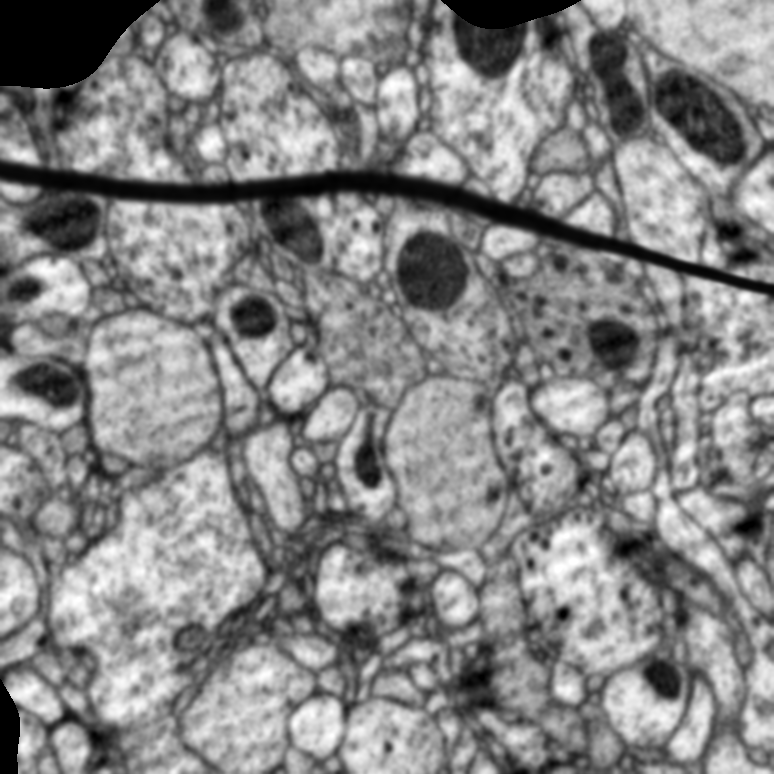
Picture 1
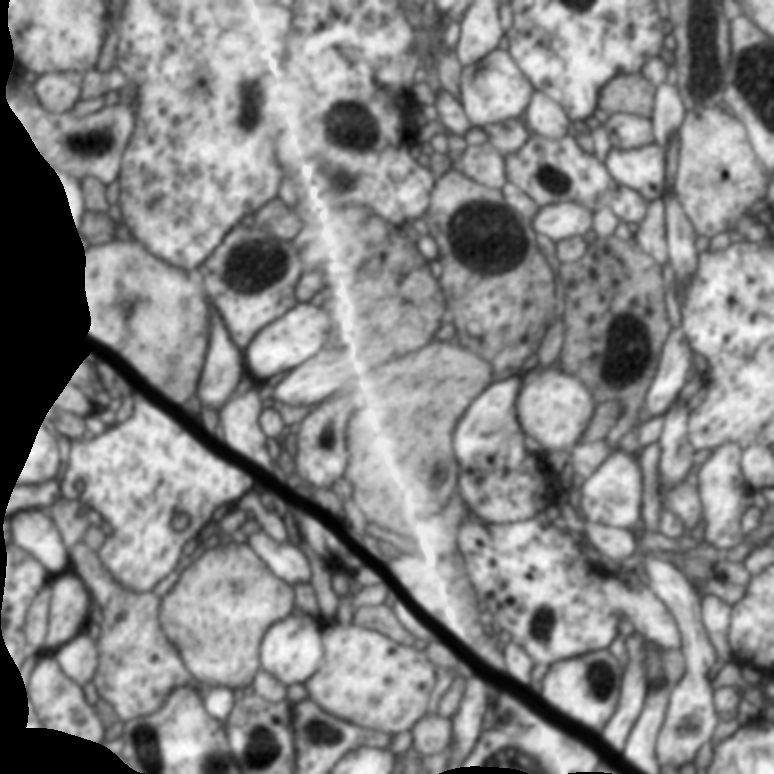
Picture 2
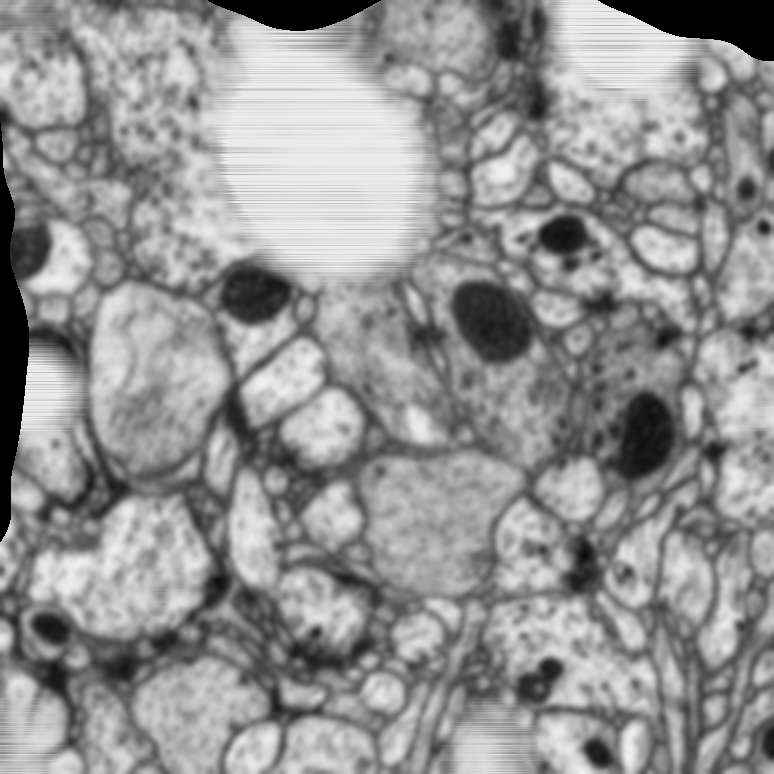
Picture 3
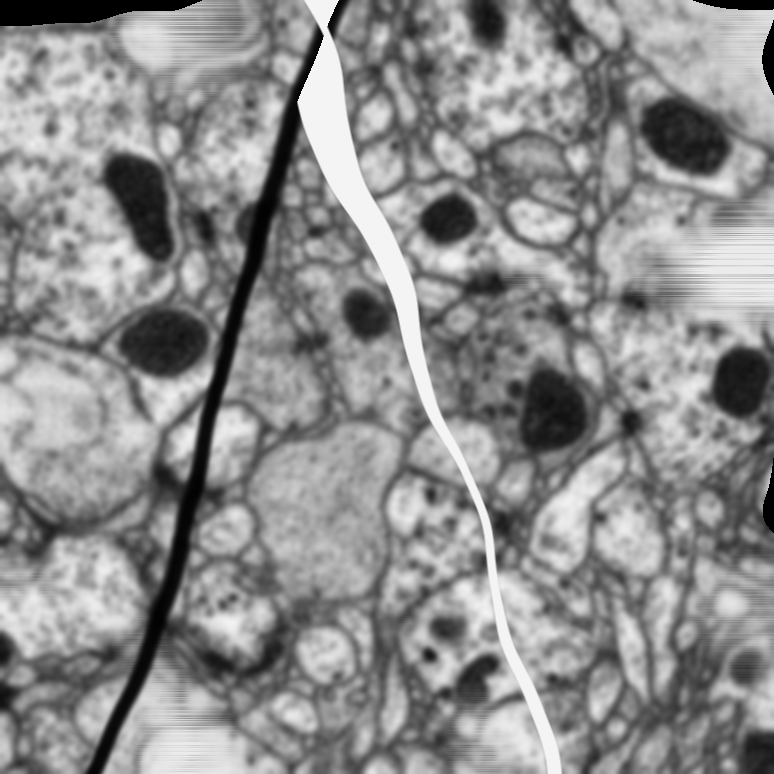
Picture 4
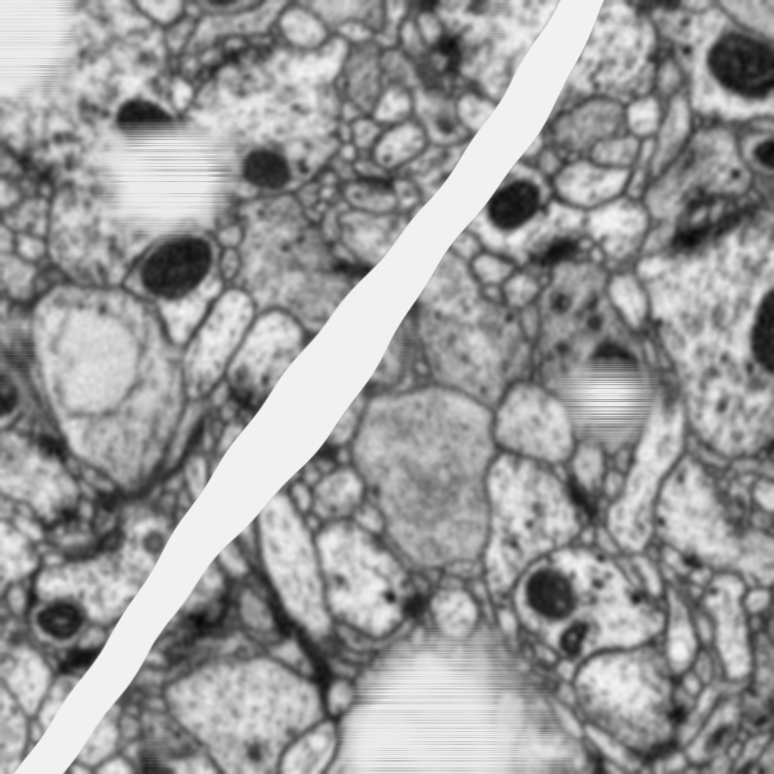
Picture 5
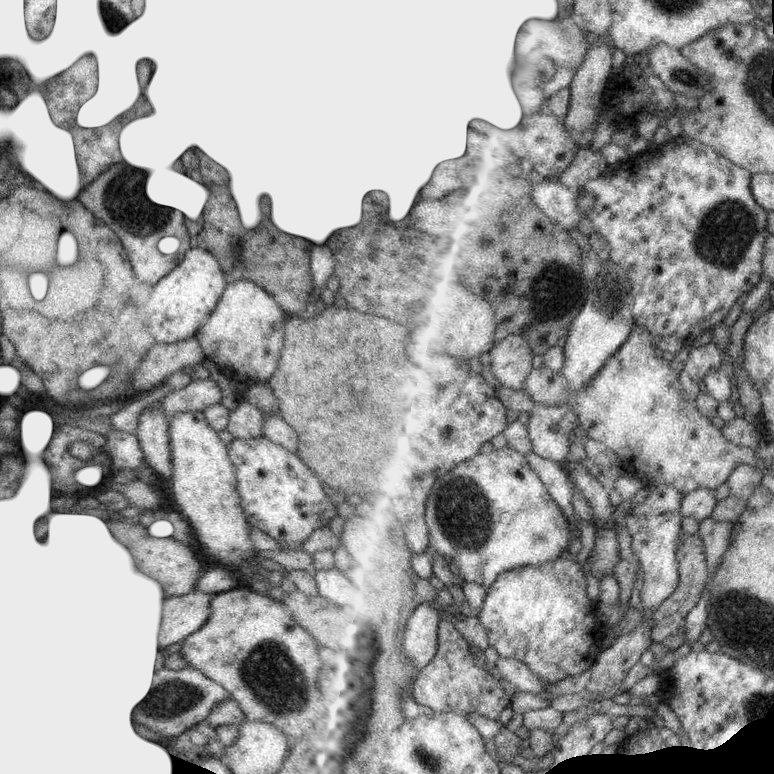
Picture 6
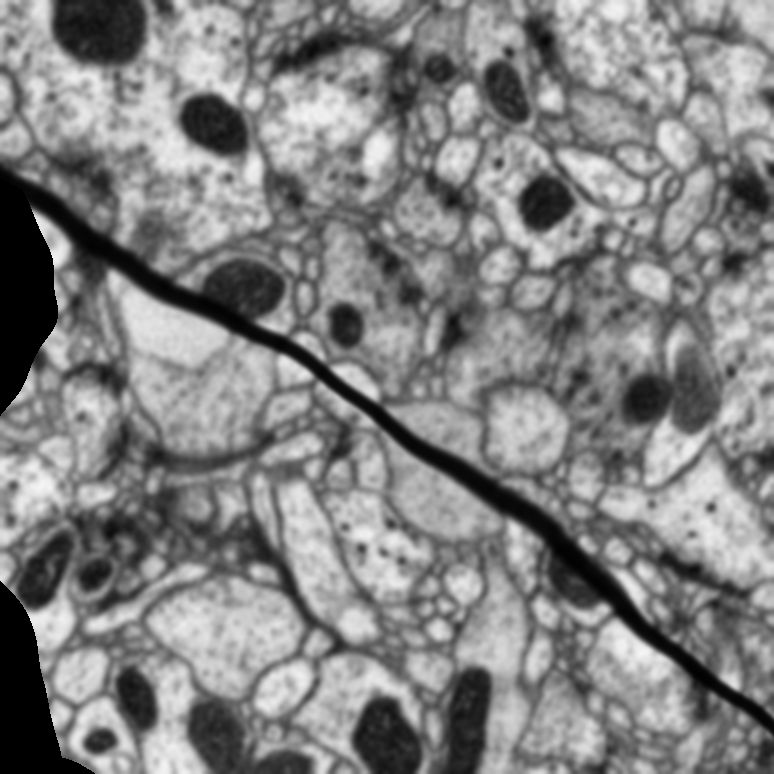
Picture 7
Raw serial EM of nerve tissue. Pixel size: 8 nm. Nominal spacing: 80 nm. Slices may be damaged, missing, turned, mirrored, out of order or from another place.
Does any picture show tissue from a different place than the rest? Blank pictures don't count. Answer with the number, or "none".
none

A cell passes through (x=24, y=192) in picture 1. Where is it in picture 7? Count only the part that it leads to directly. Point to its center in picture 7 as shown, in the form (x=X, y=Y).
(x=15, y=140)

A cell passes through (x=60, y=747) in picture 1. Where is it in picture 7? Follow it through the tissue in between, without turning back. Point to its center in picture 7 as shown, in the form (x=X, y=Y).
(x=79, y=674)

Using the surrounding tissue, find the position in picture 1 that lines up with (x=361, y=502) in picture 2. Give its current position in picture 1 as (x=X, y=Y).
(x=413, y=527)

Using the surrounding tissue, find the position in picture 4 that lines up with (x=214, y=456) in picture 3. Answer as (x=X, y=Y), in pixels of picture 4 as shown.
(x=151, y=500)

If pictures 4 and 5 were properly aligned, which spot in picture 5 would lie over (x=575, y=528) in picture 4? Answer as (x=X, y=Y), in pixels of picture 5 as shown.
(x=644, y=511)

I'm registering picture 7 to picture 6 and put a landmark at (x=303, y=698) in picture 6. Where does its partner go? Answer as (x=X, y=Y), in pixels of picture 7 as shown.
(x=413, y=753)

